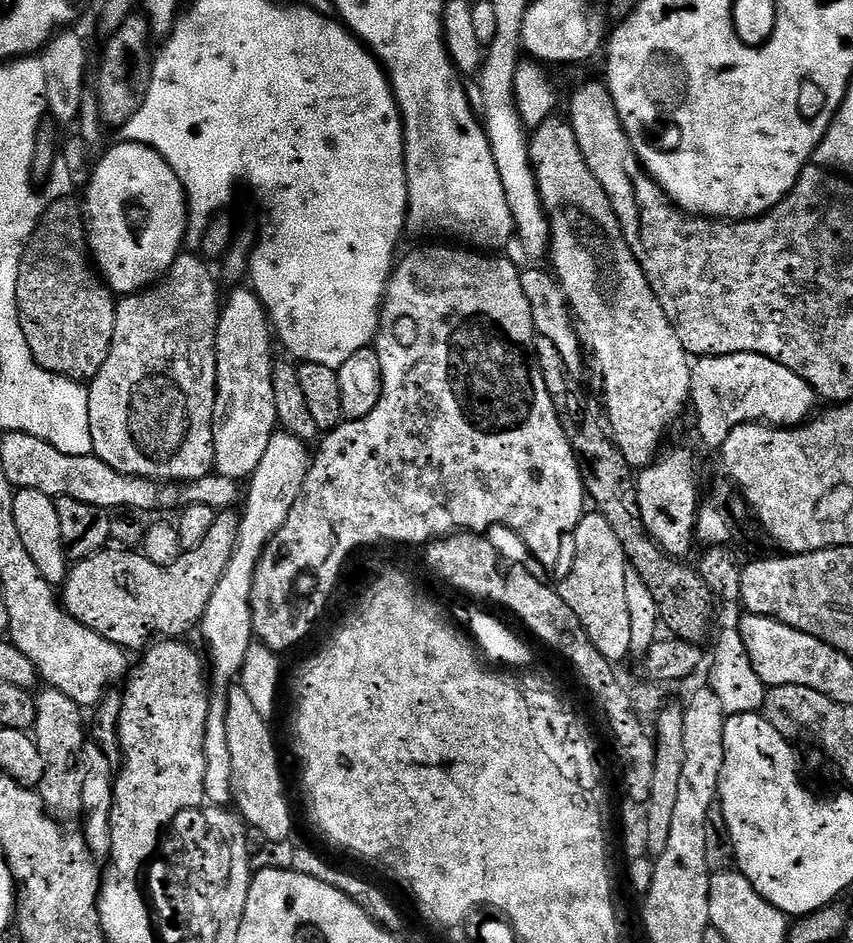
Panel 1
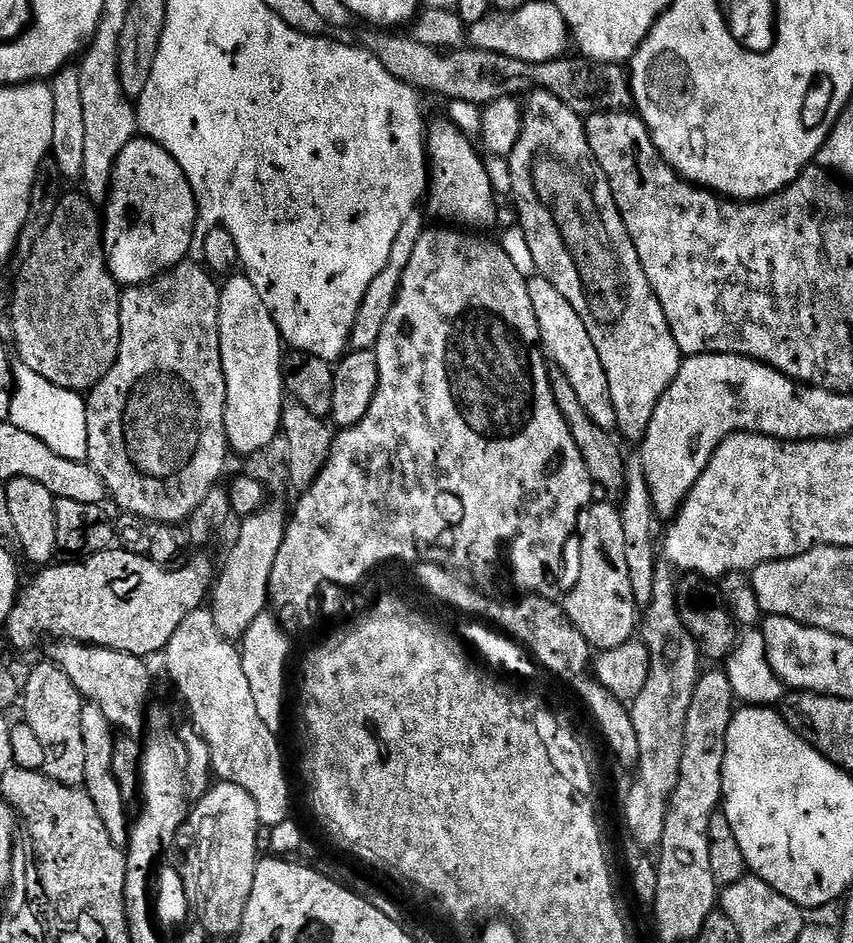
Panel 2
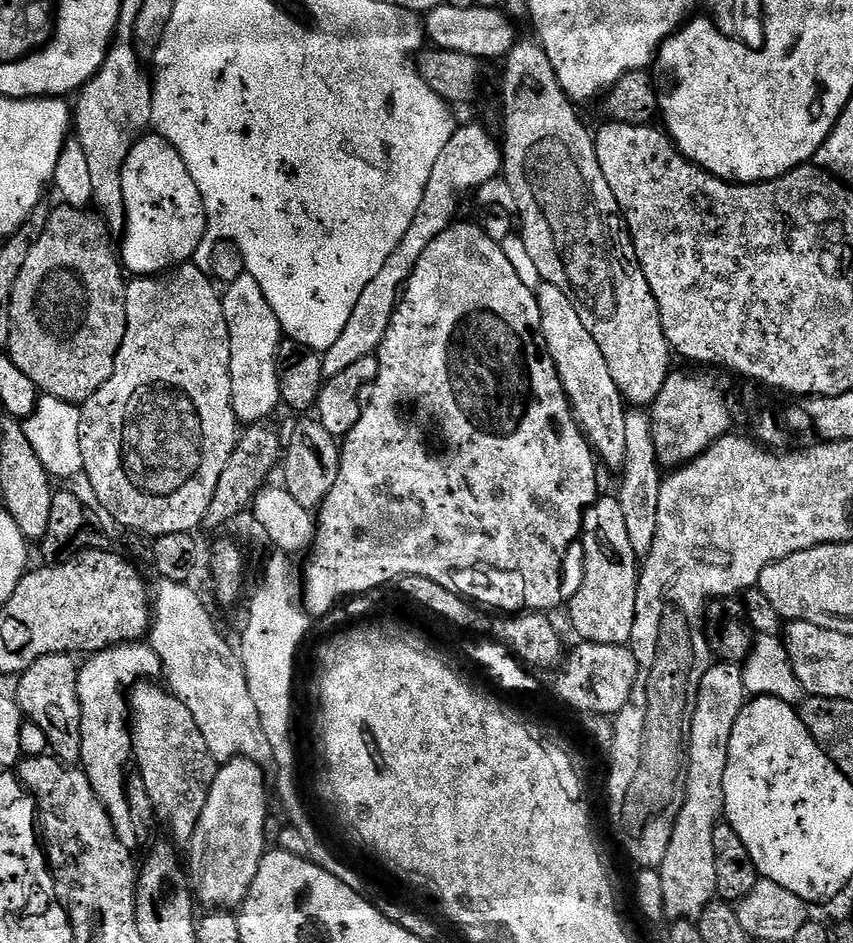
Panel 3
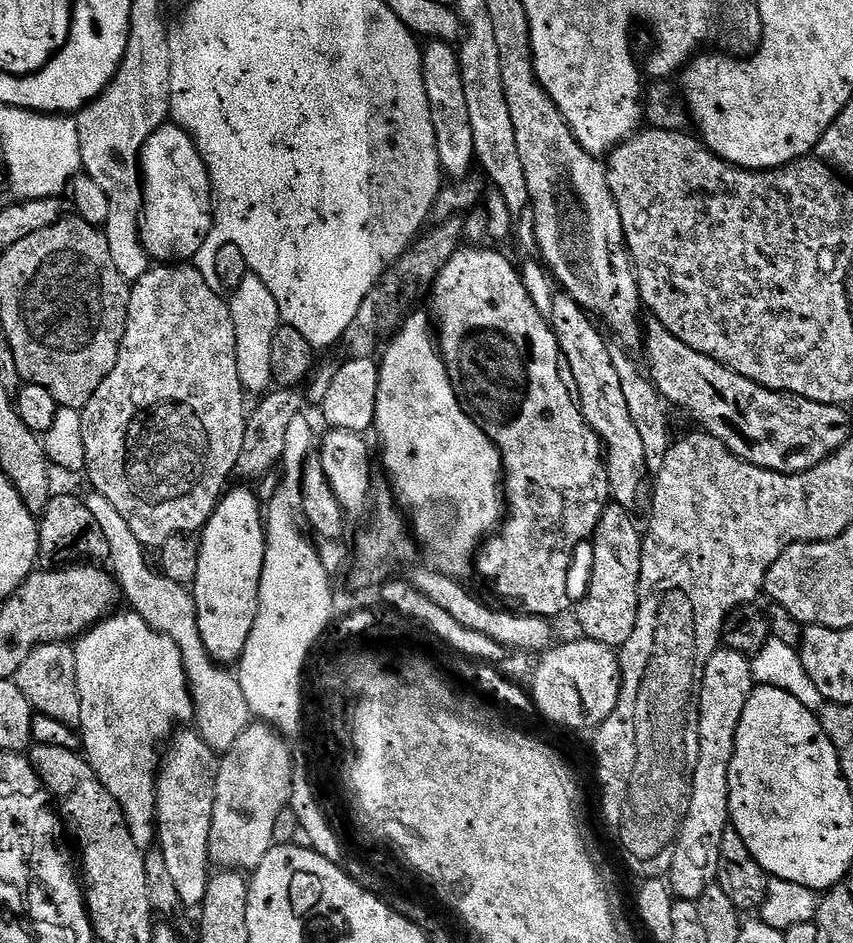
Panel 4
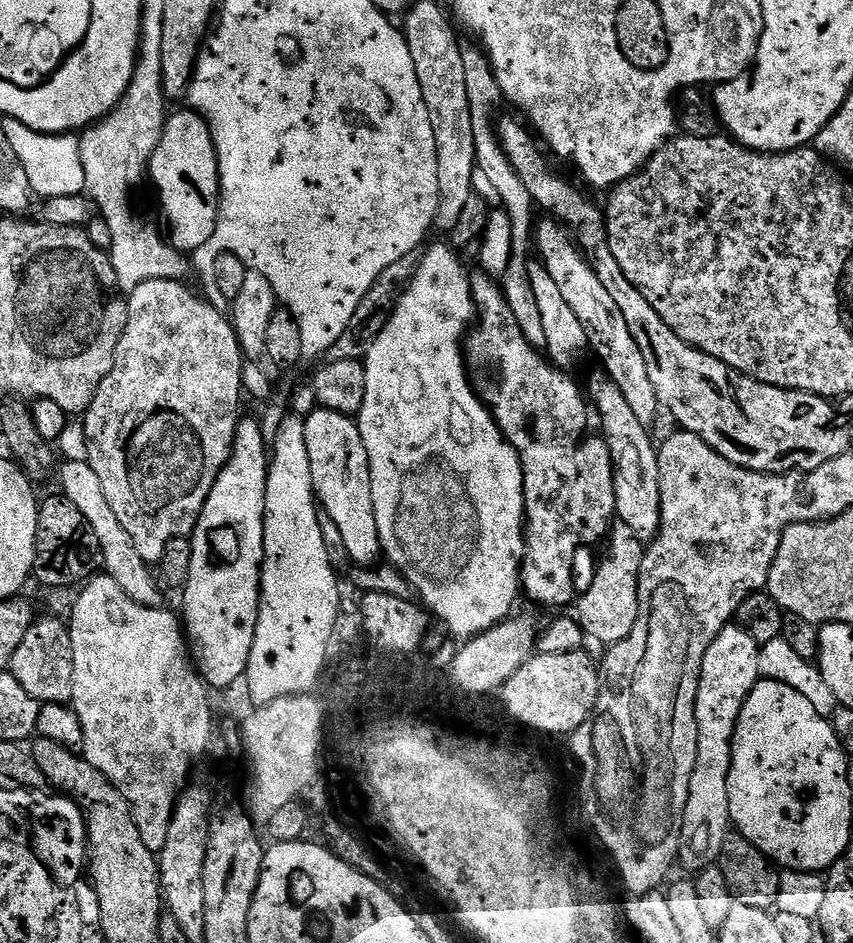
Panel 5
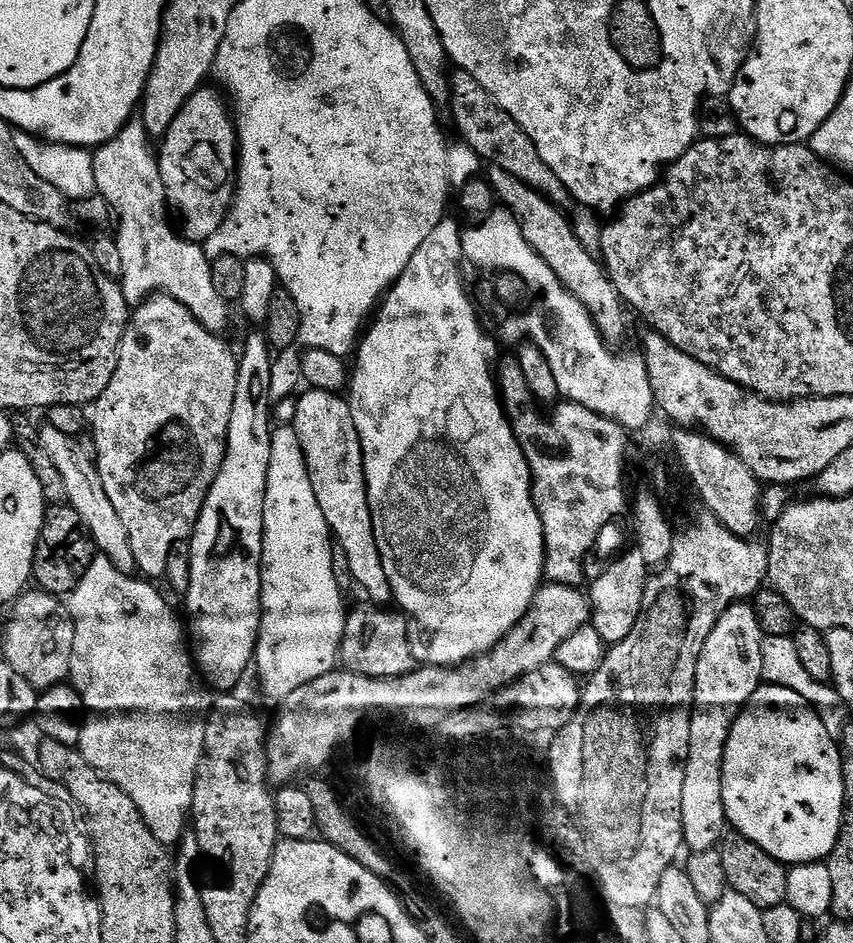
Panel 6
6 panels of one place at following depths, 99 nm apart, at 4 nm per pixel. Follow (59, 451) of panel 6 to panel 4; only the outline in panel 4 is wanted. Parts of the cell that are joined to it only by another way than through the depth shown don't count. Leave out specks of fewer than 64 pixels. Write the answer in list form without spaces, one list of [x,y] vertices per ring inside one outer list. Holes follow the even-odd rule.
[[[95,490],[89,491],[86,503],[90,514],[94,514],[94,522],[100,533],[106,538],[106,560],[109,560],[110,571],[118,585],[119,591],[129,600],[131,611],[141,616],[156,632],[169,636],[178,646],[184,663],[184,673],[188,679],[188,693],[192,696],[194,724],[200,737],[213,748],[217,754],[227,752],[230,746],[248,728],[253,719],[250,706],[246,702],[246,694],[242,694],[237,673],[225,665],[212,660],[208,651],[202,646],[202,636],[198,634],[198,618],[196,617],[196,600],[185,585],[176,584],[163,576],[155,567],[148,565],[144,557],[145,545],[134,538],[134,530],[126,526],[126,518],[102,498]]]

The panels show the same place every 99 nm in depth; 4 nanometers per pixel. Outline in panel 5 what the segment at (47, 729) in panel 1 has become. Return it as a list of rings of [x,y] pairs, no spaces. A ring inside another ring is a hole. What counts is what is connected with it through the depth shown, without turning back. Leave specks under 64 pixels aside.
[[[52,616],[33,619],[30,630],[26,630],[26,638],[14,650],[14,658],[10,671],[18,682],[22,682],[22,690],[30,694],[30,698],[46,704],[68,704],[74,694],[74,654],[72,639],[68,633],[69,625]]]

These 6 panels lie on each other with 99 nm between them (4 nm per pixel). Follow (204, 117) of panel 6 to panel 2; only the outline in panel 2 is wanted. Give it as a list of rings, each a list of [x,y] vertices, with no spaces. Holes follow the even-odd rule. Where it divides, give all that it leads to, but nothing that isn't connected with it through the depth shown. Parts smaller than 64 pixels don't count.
[[[147,138],[129,142],[112,168],[110,191],[102,212],[104,253],[116,283],[146,284],[185,263],[196,232],[196,213],[194,190],[173,156]]]

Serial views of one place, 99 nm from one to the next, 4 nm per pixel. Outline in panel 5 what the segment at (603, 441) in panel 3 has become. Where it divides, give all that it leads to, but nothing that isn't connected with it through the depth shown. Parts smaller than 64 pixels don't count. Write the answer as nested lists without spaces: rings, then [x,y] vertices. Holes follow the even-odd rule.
[[[601,378],[590,381],[588,388],[586,384],[586,396],[595,415],[596,412],[600,415],[599,431],[610,450],[616,499],[615,519],[630,526],[630,530],[634,530],[634,534],[638,534],[640,540],[651,542],[660,529],[662,512],[657,445],[654,440],[652,444],[652,436],[648,433],[651,431],[645,424],[638,422],[630,402],[626,402],[622,390],[618,390],[618,386],[614,386],[612,380]]]

